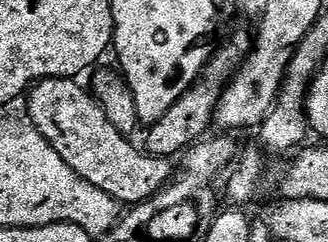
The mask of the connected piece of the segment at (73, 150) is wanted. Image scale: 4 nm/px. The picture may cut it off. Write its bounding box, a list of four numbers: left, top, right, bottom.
[26,78,172,205]

